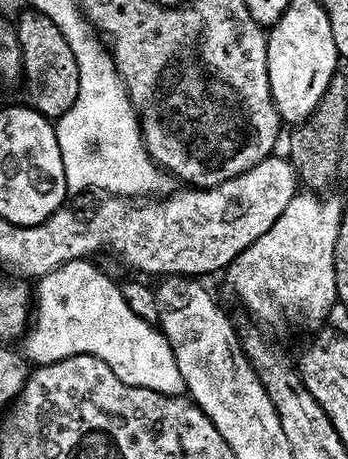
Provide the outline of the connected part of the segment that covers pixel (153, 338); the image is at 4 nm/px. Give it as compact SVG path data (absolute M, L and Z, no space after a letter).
M90 259L67 261L38 281L35 288L35 307L30 328L26 331L25 354L35 364L43 365L67 359L71 355L89 354L105 360L114 375L130 386L153 388L162 394L180 395L184 391L181 374L177 372L176 358L168 340L158 327L139 319L133 313L120 287L101 272Z

